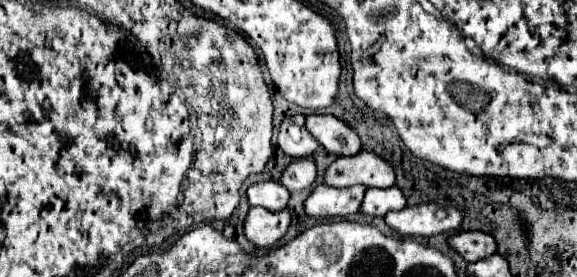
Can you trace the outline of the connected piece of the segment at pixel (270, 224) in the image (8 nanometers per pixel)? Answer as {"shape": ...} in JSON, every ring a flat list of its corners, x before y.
{"shape":[[250,207,248,217,244,221,244,235,254,247,266,249,284,237,288,225,290,225,288,209,272,213,262,207]]}

